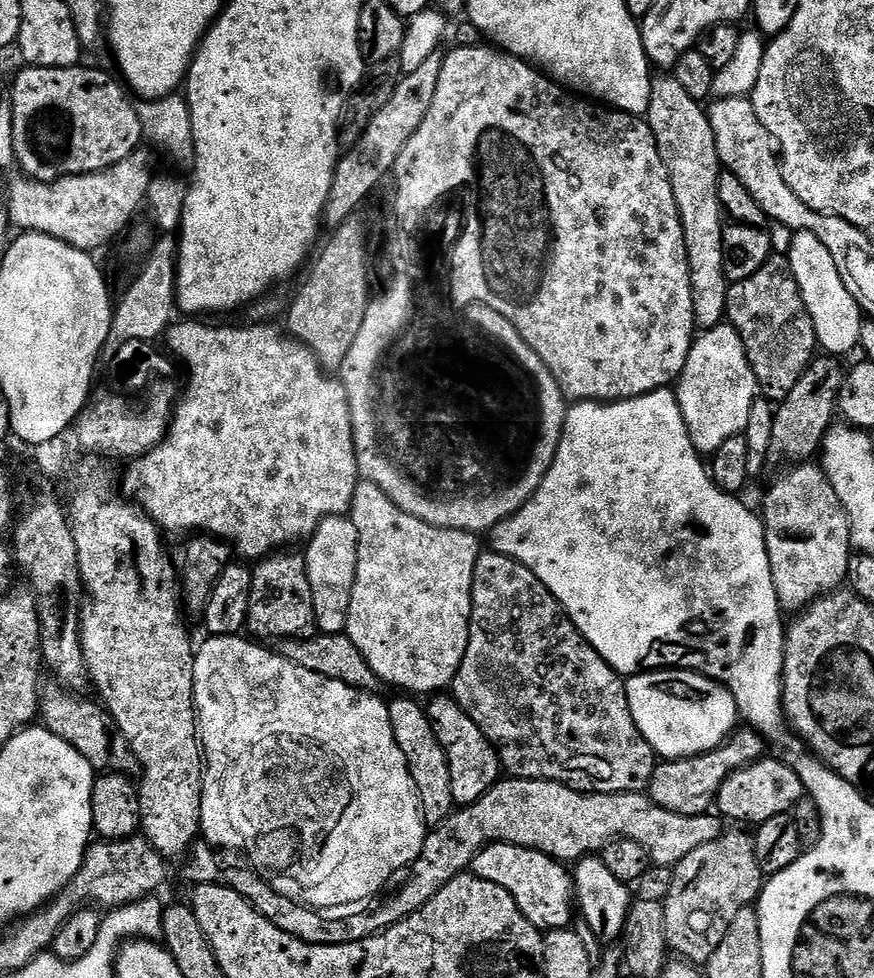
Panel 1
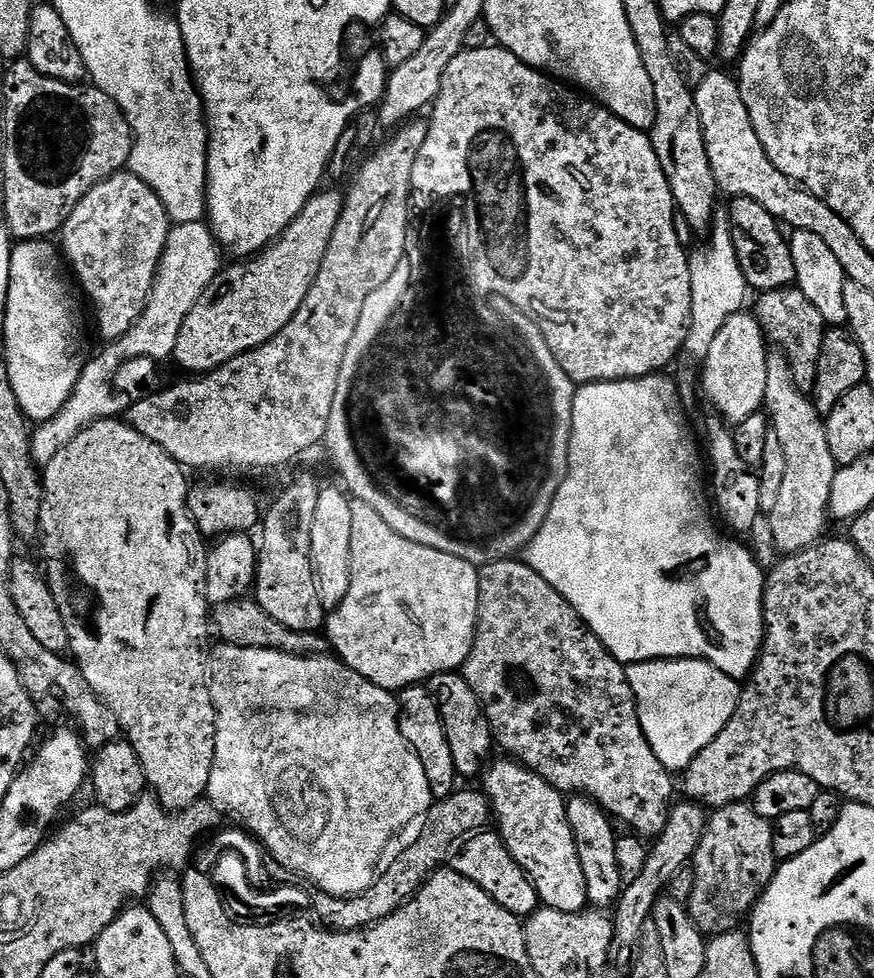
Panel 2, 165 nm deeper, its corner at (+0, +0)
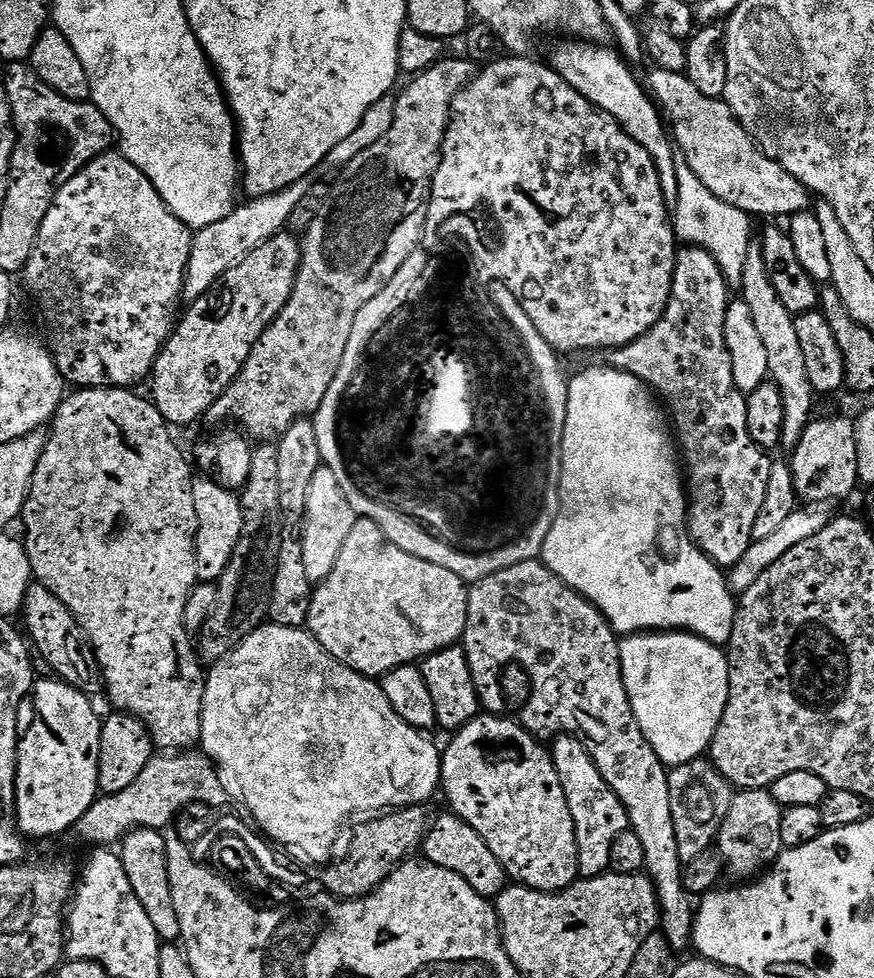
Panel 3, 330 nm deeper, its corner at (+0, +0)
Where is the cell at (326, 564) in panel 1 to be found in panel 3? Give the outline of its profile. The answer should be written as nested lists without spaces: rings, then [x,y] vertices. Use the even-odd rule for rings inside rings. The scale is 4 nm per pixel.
[[[320,467],[318,474],[310,482],[310,490],[306,490],[302,501],[304,507],[304,533],[299,537],[302,542],[302,563],[306,565],[306,578],[315,586],[323,582],[334,570],[334,562],[338,562],[338,554],[342,554],[342,546],[346,546],[346,538],[350,538],[350,530],[354,530],[358,519],[356,511],[346,502],[346,494],[342,494],[342,486],[338,486],[338,477],[334,470]]]

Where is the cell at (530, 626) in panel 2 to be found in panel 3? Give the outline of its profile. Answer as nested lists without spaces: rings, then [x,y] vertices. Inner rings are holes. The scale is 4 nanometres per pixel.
[[[539,559],[523,560],[514,566],[506,566],[506,570],[498,570],[486,578],[475,581],[475,583],[469,587],[468,609],[466,610],[466,630],[462,637],[462,647],[468,659],[470,674],[472,675],[474,686],[476,687],[476,693],[480,695],[481,705],[483,705],[489,713],[500,714],[505,711],[504,691],[508,688],[508,678],[510,674],[516,672],[520,674],[525,686],[532,688],[528,692],[528,701],[520,708],[520,716],[518,715],[520,727],[532,733],[532,735],[537,738],[545,738],[544,736],[548,736],[547,738],[555,738],[563,734],[573,736],[575,740],[581,740],[581,742],[584,743],[585,750],[592,755],[592,760],[598,766],[602,778],[606,778],[606,782],[612,787],[614,794],[618,794],[622,806],[626,806],[626,814],[628,815],[628,823],[631,831],[636,833],[638,842],[642,842],[642,850],[646,850],[644,872],[648,879],[651,880],[654,887],[656,887],[656,897],[660,903],[659,931],[663,933],[673,953],[680,954],[680,952],[686,951],[687,948],[691,949],[693,947],[692,931],[696,925],[696,914],[694,911],[693,897],[689,896],[688,891],[684,888],[682,861],[678,854],[678,838],[674,838],[674,818],[670,814],[669,769],[658,758],[658,754],[654,754],[650,742],[646,742],[646,734],[642,734],[642,726],[638,726],[638,718],[634,718],[634,710],[630,706],[630,698],[626,694],[626,686],[622,678],[620,640],[618,639],[618,633],[608,625],[608,619],[606,619],[606,617],[604,617],[580,592],[576,592],[570,586],[566,586],[566,582],[562,582],[562,578],[558,578],[558,574],[554,574]]]

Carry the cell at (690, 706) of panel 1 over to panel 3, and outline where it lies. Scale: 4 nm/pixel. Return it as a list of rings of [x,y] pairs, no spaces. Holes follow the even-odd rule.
[[[641,632],[625,635],[620,640],[620,661],[634,718],[638,718],[638,726],[642,726],[642,734],[646,734],[646,742],[650,742],[654,754],[669,769],[701,759],[711,749],[718,722],[722,722],[726,710],[730,678],[725,649],[691,632]]]

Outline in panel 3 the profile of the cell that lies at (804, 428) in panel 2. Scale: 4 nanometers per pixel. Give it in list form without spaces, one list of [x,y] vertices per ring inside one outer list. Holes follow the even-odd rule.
[[[752,242],[749,246],[740,288],[746,306],[750,306],[750,314],[754,314],[754,327],[758,329],[758,334],[766,349],[766,366],[771,383],[776,384],[782,394],[782,410],[784,411],[782,444],[785,449],[791,450],[796,447],[797,442],[814,419],[814,413],[812,413],[814,393],[810,386],[810,374],[806,374],[806,357],[802,355],[802,345],[798,342],[796,317],[790,310],[786,310],[786,306],[782,306],[774,285],[770,283],[770,274],[766,274],[766,262],[759,243]]]

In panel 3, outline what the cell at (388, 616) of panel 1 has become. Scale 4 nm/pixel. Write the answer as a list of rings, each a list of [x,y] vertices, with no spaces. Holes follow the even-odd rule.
[[[357,519],[334,570],[322,583],[315,585],[310,602],[307,631],[336,661],[350,666],[369,679],[384,676],[398,666],[423,660],[443,648],[455,645],[466,630],[469,585],[454,570],[434,566],[414,554],[406,554],[386,538],[384,528],[373,520]]]

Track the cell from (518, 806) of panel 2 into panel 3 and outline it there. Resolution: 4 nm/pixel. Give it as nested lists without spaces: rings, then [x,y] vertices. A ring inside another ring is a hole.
[[[481,714],[462,726],[451,737],[448,749],[440,758],[440,782],[442,796],[448,799],[451,811],[462,822],[474,826],[482,836],[482,842],[490,846],[494,858],[502,862],[509,877],[517,885],[539,892],[560,892],[575,884],[578,870],[578,842],[574,834],[574,818],[570,806],[566,806],[566,794],[562,794],[562,782],[558,782],[558,770],[554,770],[552,753],[539,739],[520,727],[515,719],[507,720],[504,714]]]

